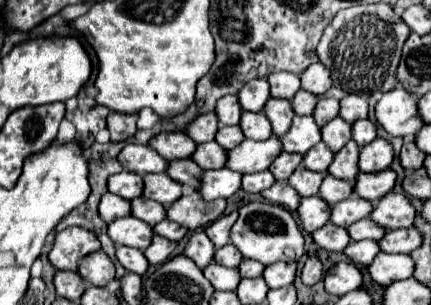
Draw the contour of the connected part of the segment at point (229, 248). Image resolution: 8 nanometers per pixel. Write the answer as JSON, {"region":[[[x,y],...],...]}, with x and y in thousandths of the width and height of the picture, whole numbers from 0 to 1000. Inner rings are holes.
{"region":[[[527,800],[499,826],[499,859],[517,866],[517,872],[550,872],[559,852],[564,852],[564,839],[541,800]]]}

